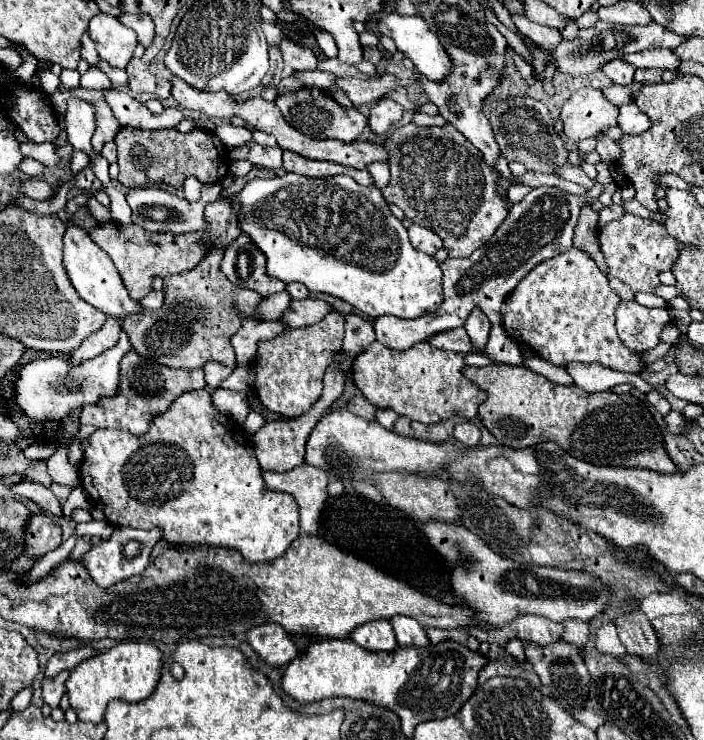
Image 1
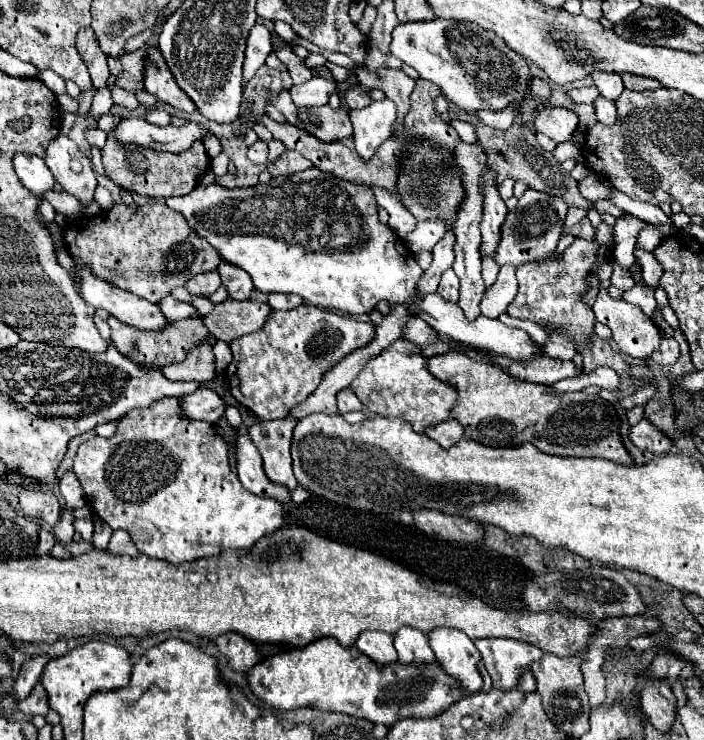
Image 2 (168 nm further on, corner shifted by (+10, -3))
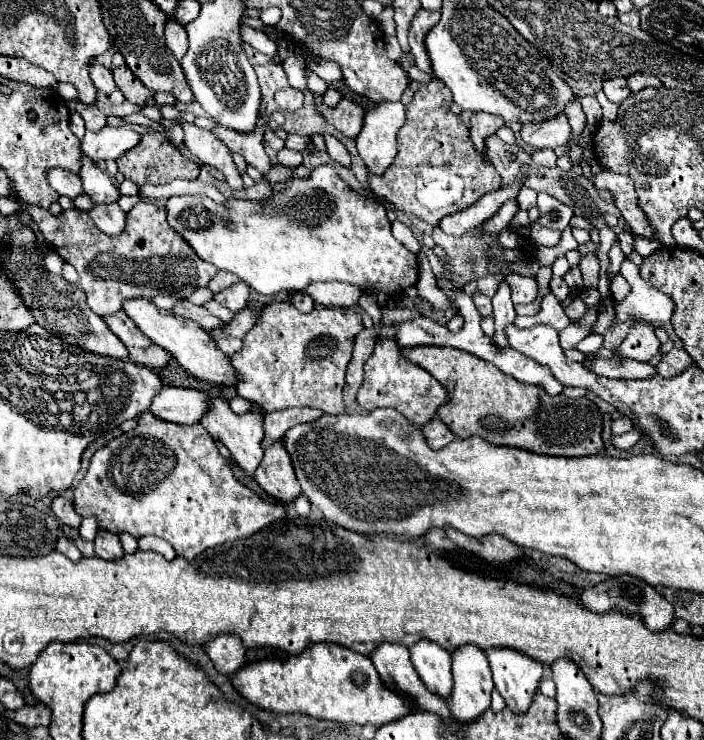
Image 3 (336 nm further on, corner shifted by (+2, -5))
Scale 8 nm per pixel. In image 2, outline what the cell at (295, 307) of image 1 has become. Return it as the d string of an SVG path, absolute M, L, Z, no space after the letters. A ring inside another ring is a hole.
M228 299L216 305L210 315L206 315L204 325L210 329L210 333L216 339L224 343L232 343L234 337L260 331L260 325L268 321L270 313L272 309L268 307L268 303L260 303L252 299L250 301Z

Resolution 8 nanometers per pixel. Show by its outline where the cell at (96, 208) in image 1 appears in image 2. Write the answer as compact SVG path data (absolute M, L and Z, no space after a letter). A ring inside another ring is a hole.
M58 135L46 149L46 167L64 191L74 195L84 207L92 203L96 189L96 175L90 159L66 135Z

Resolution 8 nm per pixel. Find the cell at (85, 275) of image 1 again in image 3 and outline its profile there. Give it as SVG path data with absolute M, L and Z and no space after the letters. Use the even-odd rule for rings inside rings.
M146 299L126 301L122 309L140 327L140 331L146 337L150 337L162 349L166 349L186 369L186 373L190 373L192 377L206 381L206 383L212 383L212 385L226 385L226 387L238 385L240 379L238 379L236 369L232 367L230 359L224 357L224 353L220 353L214 339L204 329L200 329L200 325L196 325L194 321L188 321L184 317L176 317L172 311L158 309L156 305L152 305Z

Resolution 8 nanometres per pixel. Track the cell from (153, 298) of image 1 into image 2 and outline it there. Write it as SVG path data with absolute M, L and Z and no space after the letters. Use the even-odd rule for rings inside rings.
M172 295L164 297L164 299L158 303L158 307L164 311L164 317L166 317L168 321L172 321L172 323L174 323L174 321L180 321L180 319L186 319L186 317L198 313L196 307L194 307L192 303L176 301Z

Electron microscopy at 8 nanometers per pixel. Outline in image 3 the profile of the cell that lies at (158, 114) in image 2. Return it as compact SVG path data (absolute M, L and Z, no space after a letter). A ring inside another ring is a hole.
M182 123L182 129L184 129L184 141L188 149L204 163L210 163L216 169L220 169L226 175L226 181L234 191L242 191L244 183L232 161L228 147L212 131L200 129L194 123Z

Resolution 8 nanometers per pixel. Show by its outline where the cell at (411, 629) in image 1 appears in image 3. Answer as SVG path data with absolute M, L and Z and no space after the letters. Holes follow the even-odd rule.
M418 641L410 647L410 659L428 691L448 701L454 687L452 655L434 641Z

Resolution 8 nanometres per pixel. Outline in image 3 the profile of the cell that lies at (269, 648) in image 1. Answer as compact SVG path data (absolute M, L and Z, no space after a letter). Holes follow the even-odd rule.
M220 635L212 639L208 645L204 645L204 651L212 659L216 671L224 675L232 675L244 667L246 649L234 635Z

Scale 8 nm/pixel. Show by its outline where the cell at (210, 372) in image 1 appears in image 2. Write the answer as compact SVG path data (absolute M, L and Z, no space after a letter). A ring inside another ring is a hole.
M216 341L212 351L214 351L214 357L216 357L216 373L222 375L232 361L232 351L230 351L228 343L224 343L224 341Z

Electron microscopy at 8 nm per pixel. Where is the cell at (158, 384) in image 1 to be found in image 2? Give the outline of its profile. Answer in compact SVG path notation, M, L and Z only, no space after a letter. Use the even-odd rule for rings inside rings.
M210 335L210 339L192 349L192 355L188 355L182 363L172 363L166 367L156 367L160 373L170 381L210 381L214 379L214 359L212 359L212 345L216 339Z

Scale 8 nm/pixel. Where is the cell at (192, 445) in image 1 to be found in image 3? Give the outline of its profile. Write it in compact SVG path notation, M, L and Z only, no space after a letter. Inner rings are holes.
M142 413L132 431L122 433L94 453L86 477L74 489L74 507L82 517L94 515L98 529L108 533L130 533L136 539L144 535L162 537L172 543L176 553L184 559L194 559L198 553L222 545L224 541L250 537L286 513L282 505L262 501L254 491L236 481L226 459L218 453L212 435L200 423L168 423L152 413Z

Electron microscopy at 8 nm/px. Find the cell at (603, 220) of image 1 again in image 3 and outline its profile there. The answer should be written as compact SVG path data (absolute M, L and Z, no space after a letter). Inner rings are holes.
M638 321L628 337L622 341L622 345L616 349L618 355L624 359L636 359L636 361L650 361L658 353L660 341L656 339L652 327L648 323Z

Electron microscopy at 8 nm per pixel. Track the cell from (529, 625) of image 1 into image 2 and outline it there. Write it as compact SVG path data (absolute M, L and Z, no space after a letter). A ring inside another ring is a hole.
M478 639L476 647L492 677L492 687L502 691L514 689L520 671L544 655L538 647L516 639Z

